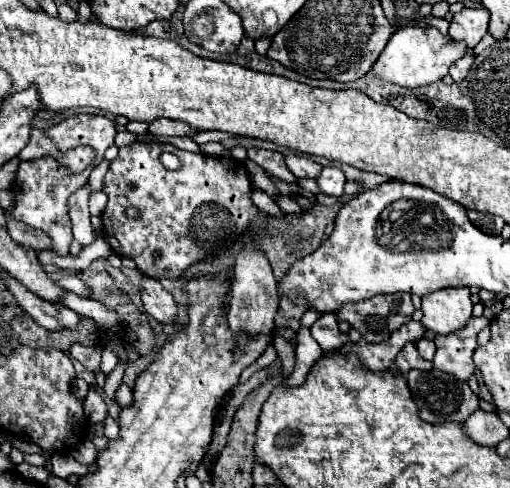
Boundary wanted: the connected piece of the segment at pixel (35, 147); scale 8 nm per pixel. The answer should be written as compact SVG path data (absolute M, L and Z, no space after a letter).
M33 128L29 144L19 152L19 158L21 160L31 160L31 158L47 156L47 154L55 154L55 146L51 144L51 140L47 140L47 136L43 134L43 130Z

